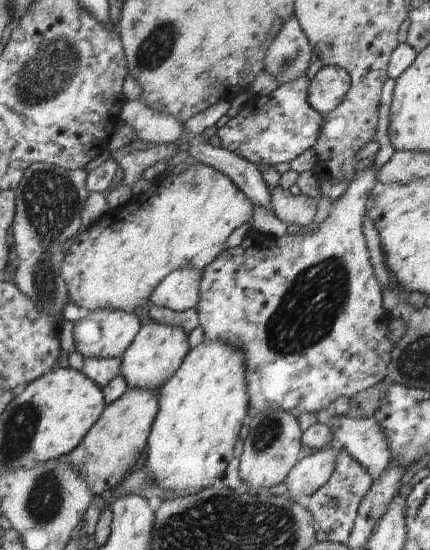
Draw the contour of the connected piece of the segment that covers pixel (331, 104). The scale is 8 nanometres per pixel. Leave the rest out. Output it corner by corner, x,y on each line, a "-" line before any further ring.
323,66
311,80
308,103
324,116
342,103
350,85
351,78
342,67

